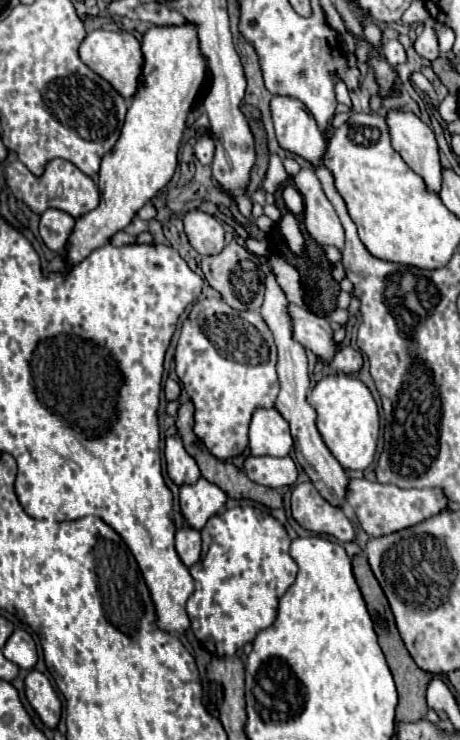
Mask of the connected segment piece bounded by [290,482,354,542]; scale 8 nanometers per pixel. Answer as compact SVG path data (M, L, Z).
M312 482L298 484L292 490L290 498L290 510L294 520L314 532L314 534L330 534L340 542L350 542L354 540L354 526L352 522L344 516L340 508L330 506L318 490L312 486Z

